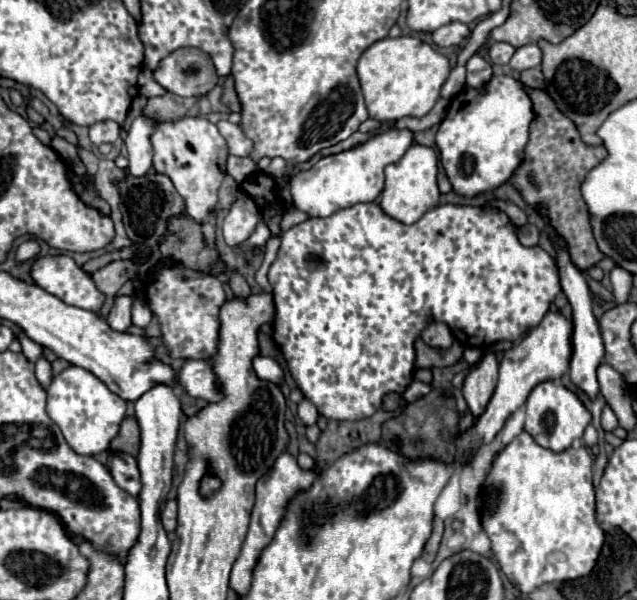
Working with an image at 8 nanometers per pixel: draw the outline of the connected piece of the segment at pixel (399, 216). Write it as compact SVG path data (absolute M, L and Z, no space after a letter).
M412 144L404 158L396 164L384 168L384 190L380 194L380 208L390 218L396 218L402 224L414 224L422 214L438 204L440 190L436 184L438 174L438 158L432 148L422 144Z

